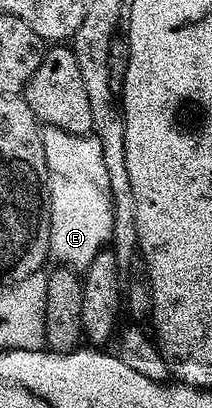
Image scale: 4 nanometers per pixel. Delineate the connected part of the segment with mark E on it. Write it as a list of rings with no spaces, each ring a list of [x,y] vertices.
[[[56,127],[42,128],[45,145],[49,196],[50,262],[55,265],[86,265],[112,242],[114,209],[111,204],[109,174],[105,169],[102,145],[94,134],[74,135]]]

